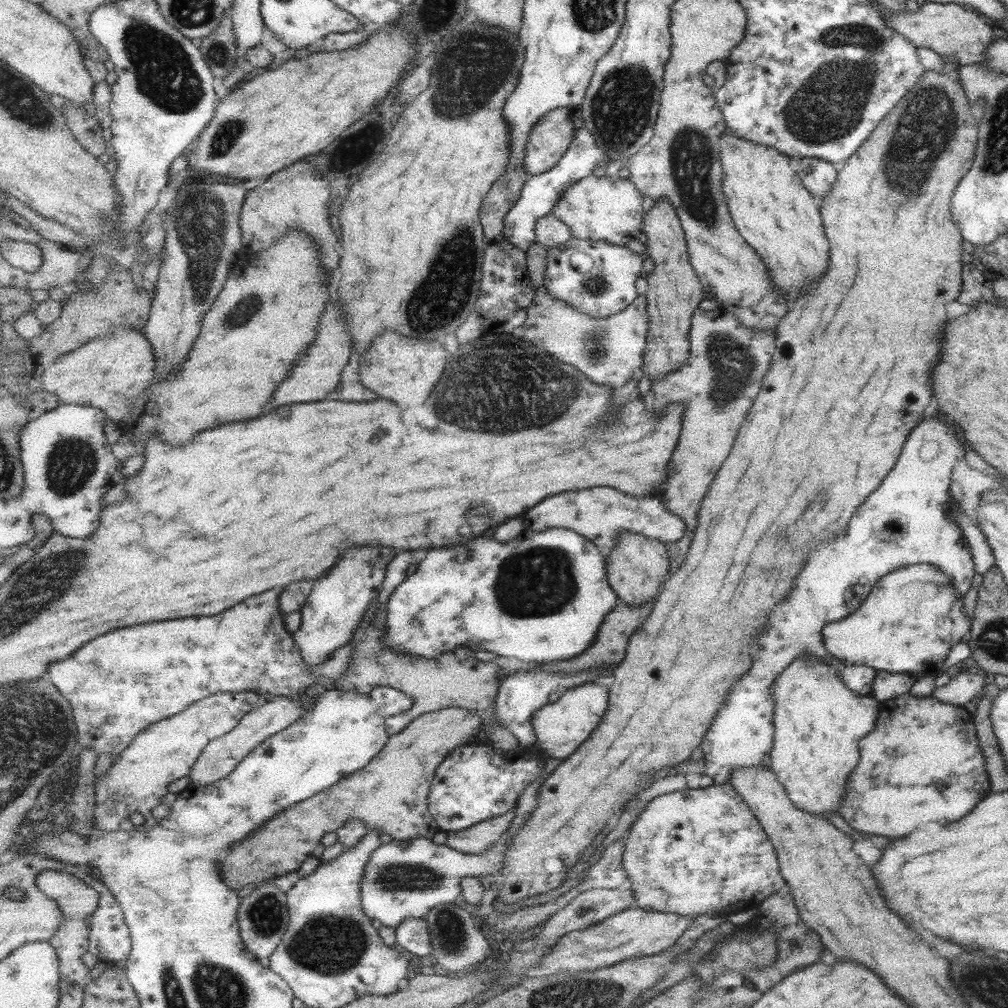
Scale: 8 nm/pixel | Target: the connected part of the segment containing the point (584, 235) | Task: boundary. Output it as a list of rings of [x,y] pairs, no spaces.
[[[602,176],[581,180],[575,190],[561,196],[552,214],[569,226],[574,238],[608,241],[623,246],[629,240],[637,240],[641,234],[644,220],[643,195],[630,178]]]

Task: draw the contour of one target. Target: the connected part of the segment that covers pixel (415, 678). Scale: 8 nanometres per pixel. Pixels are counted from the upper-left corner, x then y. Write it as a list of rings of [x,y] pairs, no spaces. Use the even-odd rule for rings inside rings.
[[[377,600],[366,612],[360,628],[355,633],[350,645],[354,646],[354,658],[350,667],[345,671],[345,677],[335,682],[335,687],[349,692],[370,694],[378,686],[389,686],[408,694],[414,705],[403,714],[388,716],[386,729],[390,735],[399,734],[419,716],[435,712],[442,708],[463,707],[477,713],[482,718],[483,729],[487,729],[490,740],[498,750],[509,751],[519,749],[517,737],[496,720],[496,698],[502,681],[499,680],[501,668],[495,661],[483,662],[476,656],[468,657],[465,661],[457,659],[452,650],[446,650],[438,658],[423,658],[414,654],[398,652],[386,645],[382,640],[386,631],[387,604],[380,609],[375,605]]]

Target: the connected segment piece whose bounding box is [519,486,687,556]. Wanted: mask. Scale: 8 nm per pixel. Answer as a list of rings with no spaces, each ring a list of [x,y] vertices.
[[[607,486],[587,488],[581,492],[561,492],[561,494],[551,495],[537,506],[523,511],[519,517],[526,529],[536,532],[553,528],[574,530],[598,545],[606,556],[618,546],[621,533],[636,533],[667,544],[682,540],[687,531],[686,520],[671,512],[662,500],[655,496],[629,496],[625,492],[619,492],[617,488],[607,488]]]

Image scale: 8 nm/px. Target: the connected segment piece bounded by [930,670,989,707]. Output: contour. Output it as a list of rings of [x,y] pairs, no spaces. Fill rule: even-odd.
[[[962,671],[951,673],[949,682],[941,687],[934,687],[931,697],[939,702],[952,704],[955,706],[962,706],[973,696],[983,690],[983,687],[988,682],[989,678],[978,676],[977,674],[970,674]]]

